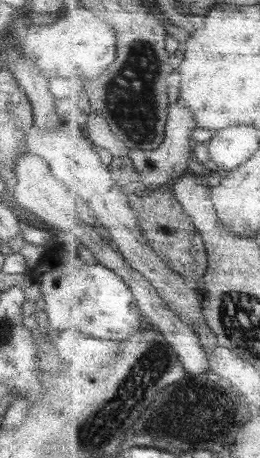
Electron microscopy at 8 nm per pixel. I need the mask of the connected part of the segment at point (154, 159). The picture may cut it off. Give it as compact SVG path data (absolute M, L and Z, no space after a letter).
M177 86L168 88L168 96L170 97L170 105L168 108L168 124L166 125L166 137L161 146L154 151L143 151L135 149L128 154L133 165L139 173L139 179L149 187L148 193L167 185L169 180L177 178L184 174L185 170L189 168L189 162L196 160L194 154L194 145L197 143L193 140L193 130L197 128L195 124L195 116L193 112L189 112L190 108L181 97L181 92Z

